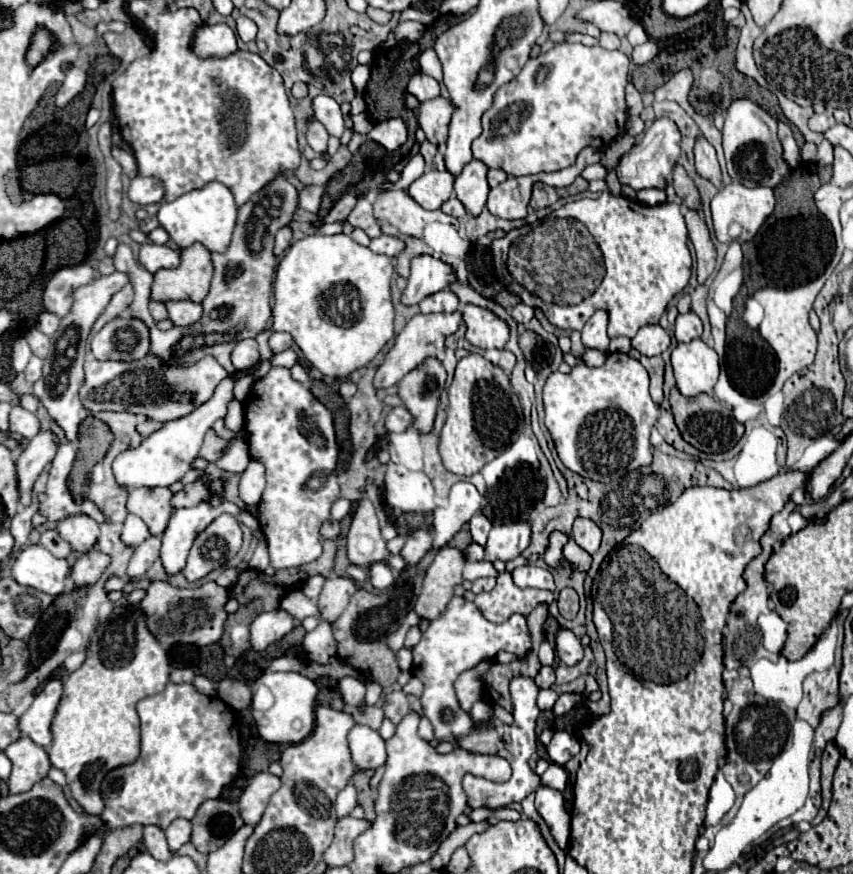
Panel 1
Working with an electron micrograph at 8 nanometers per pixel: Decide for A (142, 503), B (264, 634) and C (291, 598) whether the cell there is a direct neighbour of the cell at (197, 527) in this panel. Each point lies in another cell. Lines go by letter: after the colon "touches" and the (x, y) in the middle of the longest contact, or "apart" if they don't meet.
A: touches (167, 523)
B: apart
C: apart

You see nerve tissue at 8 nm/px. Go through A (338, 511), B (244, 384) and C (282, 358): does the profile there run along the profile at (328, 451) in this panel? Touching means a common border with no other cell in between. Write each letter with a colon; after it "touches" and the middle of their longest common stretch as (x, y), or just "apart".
A: touches (331, 505)
B: touches (249, 392)
C: touches (281, 366)

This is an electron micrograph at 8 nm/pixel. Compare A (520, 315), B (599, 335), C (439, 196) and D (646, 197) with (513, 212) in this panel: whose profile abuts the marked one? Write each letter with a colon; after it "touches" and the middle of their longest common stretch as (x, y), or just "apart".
A: apart
B: apart
C: apart
D: apart

